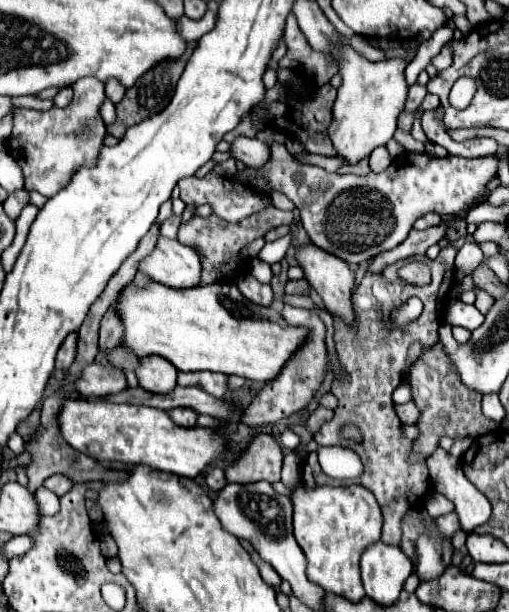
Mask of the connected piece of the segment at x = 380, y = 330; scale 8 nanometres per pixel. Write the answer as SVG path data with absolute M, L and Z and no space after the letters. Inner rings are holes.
M450 245L444 247L436 259L428 261L422 255L414 257L414 259L426 261L432 269L432 283L424 287L408 285L396 275L398 267L402 267L408 261L386 265L382 273L366 271L364 279L360 281L358 289L352 295L354 313L356 313L356 329L352 329L350 325L338 319L334 323L334 329L336 329L334 341L336 341L338 357L340 357L340 363L346 367L348 377L344 381L334 379L332 393L338 397L338 409L334 411L334 419L324 423L322 429L314 435L314 441L318 445L340 445L342 427L346 423L354 423L362 433L362 443L360 445L352 443L350 447L362 457L364 473L358 479L348 479L348 481L332 479L326 473L322 473L318 465L318 455L310 453L302 463L304 467L302 481L304 481L304 487L310 487L310 489L320 487L320 485L362 485L370 489L378 505L382 507L382 515L384 515L382 541L388 545L400 545L404 515L412 507L418 507L426 499L426 495L432 491L426 461L410 463L414 441L402 433L402 423L394 411L390 397L392 397L392 391L402 383L406 353L408 353L410 343L422 341L424 349L428 349L430 345L438 341L438 327L440 327L442 309L444 309L444 291L452 289L454 275L456 275L454 257L456 257L456 249ZM412 295L422 295L422 303L424 303L422 317L410 321L404 327L392 325L390 323L392 309L402 305Z

